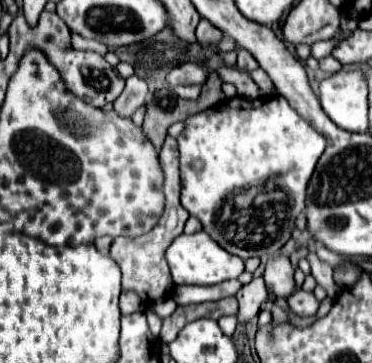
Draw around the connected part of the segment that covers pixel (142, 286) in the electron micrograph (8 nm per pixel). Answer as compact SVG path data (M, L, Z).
M167 137L163 147L161 147L161 167L165 171L165 183L163 183L163 191L165 191L165 213L159 219L159 223L155 225L155 229L151 229L149 233L145 233L143 237L135 237L135 239L125 239L125 237L117 237L109 249L111 259L119 265L121 269L121 283L123 289L131 289L135 291L143 303L153 303L157 299L163 299L167 295L171 295L175 283L171 279L169 267L167 267L167 259L165 259L165 251L167 247L175 241L175 237L179 237L183 233L183 225L189 219L189 213L181 207L179 203L179 191L181 191L181 179L179 179L179 151L177 151L177 139Z

